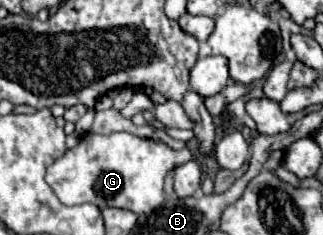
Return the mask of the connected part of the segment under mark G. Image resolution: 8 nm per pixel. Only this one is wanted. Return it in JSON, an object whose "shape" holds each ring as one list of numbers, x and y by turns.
{"shape":[[89,132,79,140,75,148,67,150,47,168,45,180,57,198,67,206,91,202,99,208,115,206,135,214,147,214,159,208,165,200,165,174,173,166,185,164,189,160,191,152,187,148,173,150,163,142,131,136,129,132,115,132,107,136]]}

